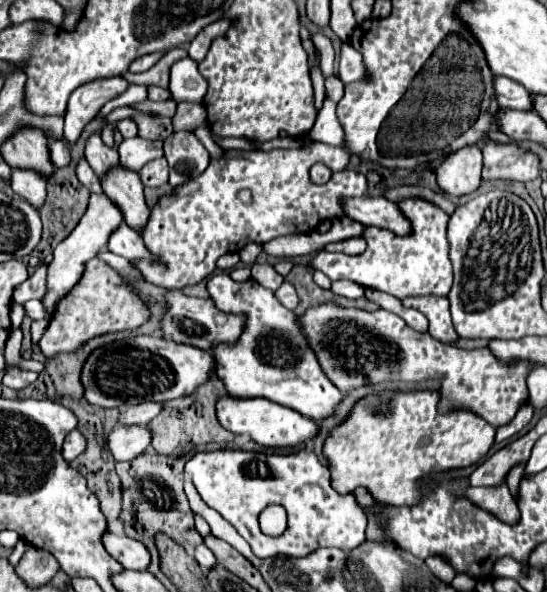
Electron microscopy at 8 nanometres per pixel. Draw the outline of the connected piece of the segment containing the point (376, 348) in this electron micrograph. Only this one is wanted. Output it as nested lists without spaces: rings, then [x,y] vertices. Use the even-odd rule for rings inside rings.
[[[327,303],[309,309],[301,317],[301,325],[311,347],[317,351],[321,369],[343,393],[365,383],[417,383],[423,379],[441,379],[441,411],[465,407],[481,415],[493,427],[507,425],[515,417],[517,409],[527,401],[525,379],[531,371],[529,363],[517,361],[505,365],[497,361],[487,347],[465,351],[445,345],[429,333],[411,329],[401,321],[401,317],[385,309],[369,313]]]

